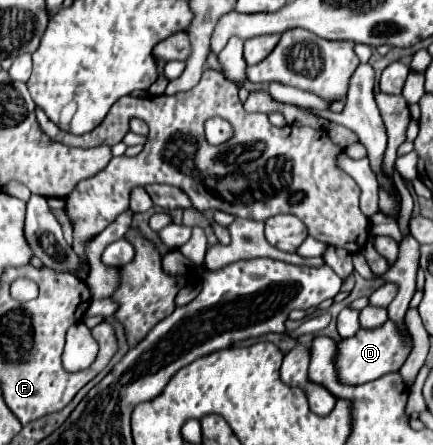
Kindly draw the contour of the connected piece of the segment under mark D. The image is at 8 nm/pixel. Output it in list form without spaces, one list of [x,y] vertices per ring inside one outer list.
[[[386,321],[382,327],[372,331],[358,331],[350,339],[342,339],[338,343],[338,361],[334,361],[338,369],[338,379],[342,385],[362,385],[368,381],[374,381],[386,373],[394,373],[402,367],[408,353],[412,349],[412,343],[406,345],[402,339],[402,333],[392,321]]]

